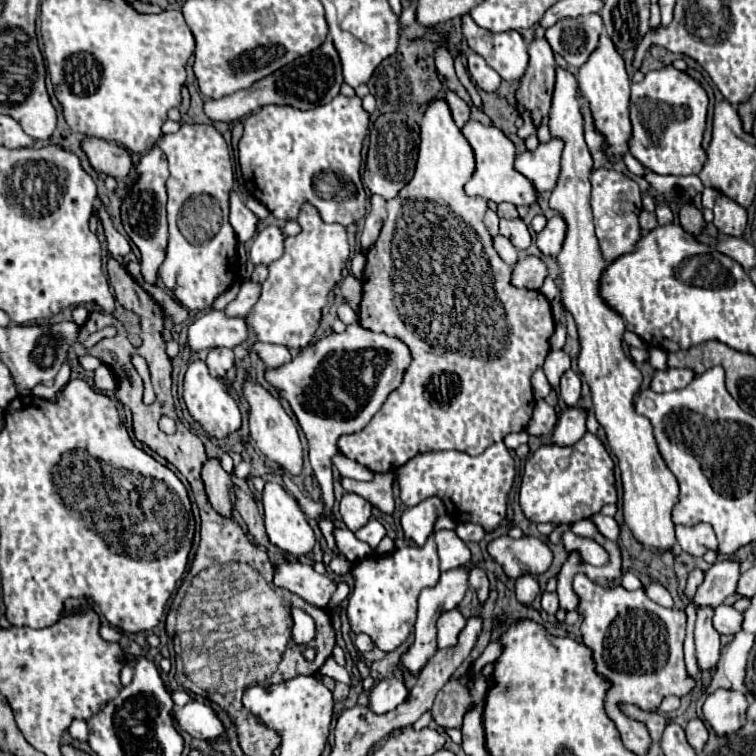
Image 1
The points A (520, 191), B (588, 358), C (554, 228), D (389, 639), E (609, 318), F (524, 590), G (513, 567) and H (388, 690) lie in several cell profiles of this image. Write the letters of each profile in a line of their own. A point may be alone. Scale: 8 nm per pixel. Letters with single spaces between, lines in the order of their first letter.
A
B E
C
D
F
G
H

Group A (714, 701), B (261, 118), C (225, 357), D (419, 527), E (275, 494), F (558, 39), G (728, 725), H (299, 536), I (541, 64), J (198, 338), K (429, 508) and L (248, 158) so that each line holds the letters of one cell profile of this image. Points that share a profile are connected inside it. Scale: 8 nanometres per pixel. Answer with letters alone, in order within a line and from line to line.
A G
B L
C
D K
E H
F
I
J

